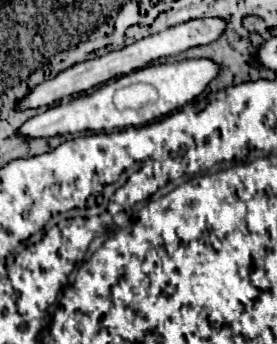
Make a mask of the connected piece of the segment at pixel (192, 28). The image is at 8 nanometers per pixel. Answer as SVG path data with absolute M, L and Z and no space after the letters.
M196 18L196 20L188 20L188 22L182 22L182 24L176 24L176 26L170 26L166 28L164 32L158 32L158 34L152 34L148 38L142 38L138 42L134 42L132 46L126 46L122 50L116 50L116 52L110 52L102 58L94 58L94 60L86 60L82 64L76 64L64 72L60 72L58 76L38 84L34 90L30 90L24 98L20 98L16 102L16 110L18 112L24 112L24 110L36 110L36 108L46 108L46 106L52 106L56 102L60 102L62 98L72 98L72 96L78 96L98 84L104 84L116 76L124 76L124 74L130 74L132 70L140 70L160 58L166 58L166 56L176 56L176 54L182 54L186 52L188 48L194 48L194 46L204 46L204 44L212 44L214 40L218 40L228 28L228 20L226 18Z

